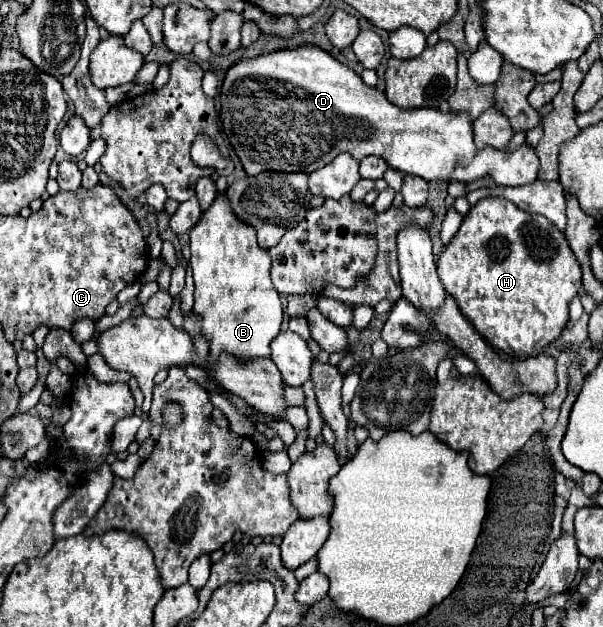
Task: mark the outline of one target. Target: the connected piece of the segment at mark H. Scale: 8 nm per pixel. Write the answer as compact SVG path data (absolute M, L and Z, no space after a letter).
M482 198L468 210L458 234L438 258L438 276L478 334L490 346L516 358L544 352L562 334L568 322L568 304L582 286L580 264L566 246L564 234L544 216L524 212L504 198Z

